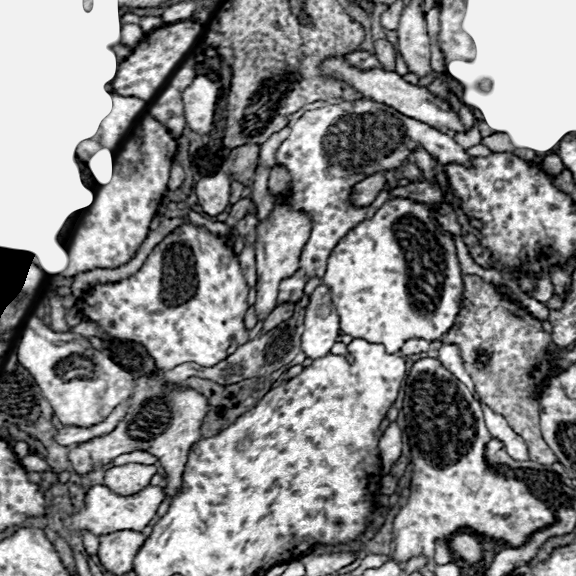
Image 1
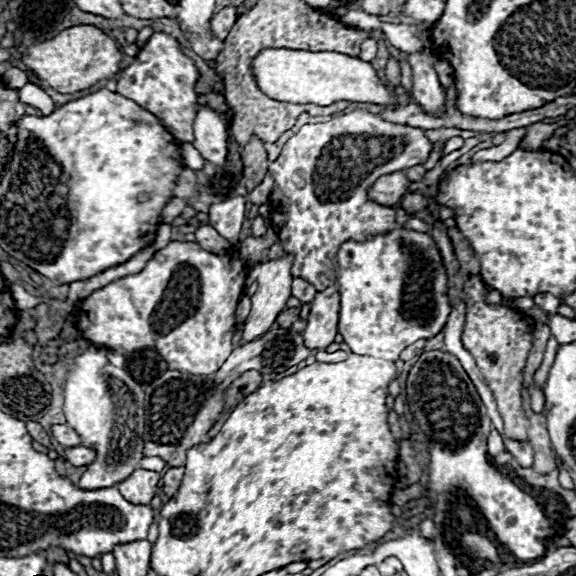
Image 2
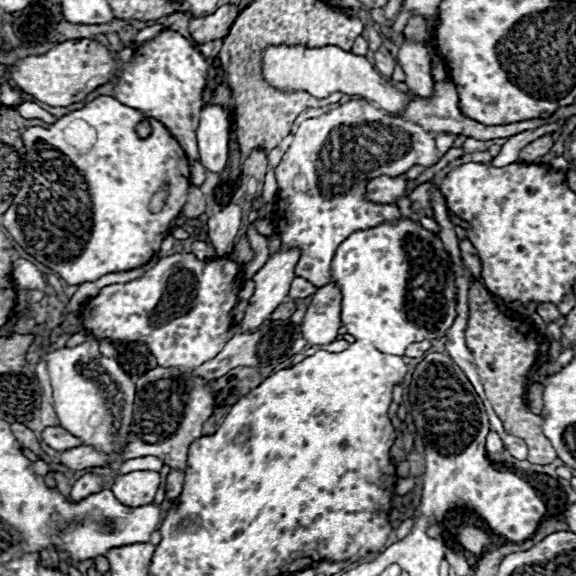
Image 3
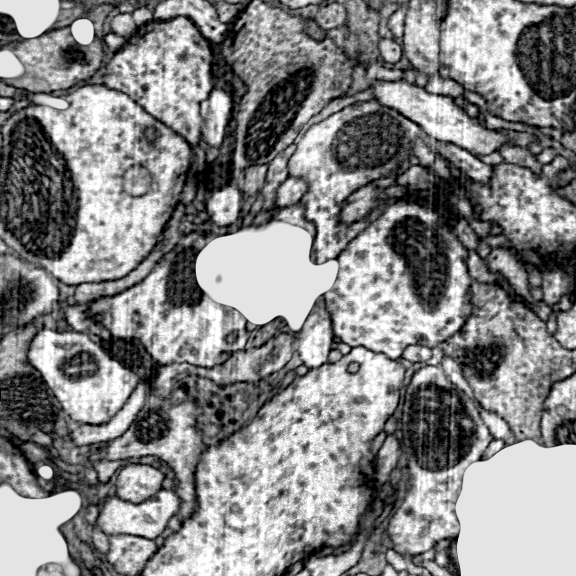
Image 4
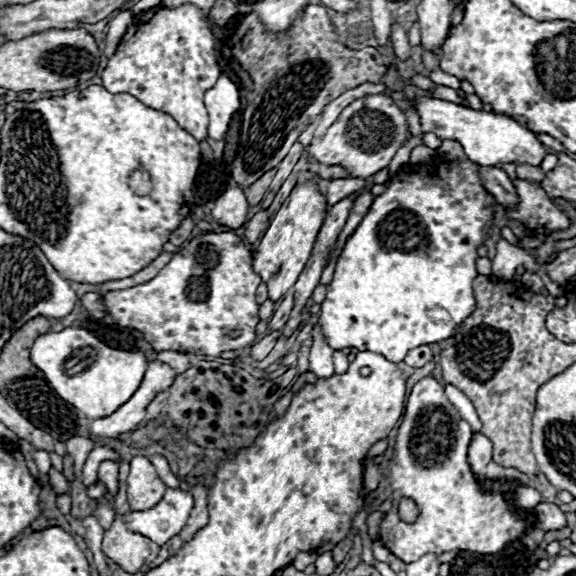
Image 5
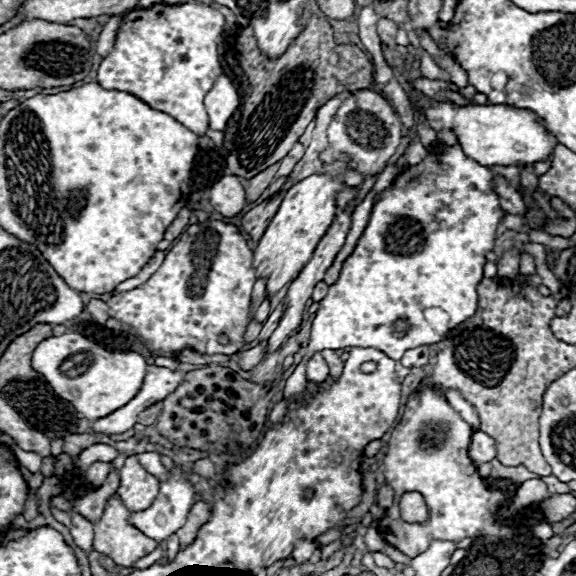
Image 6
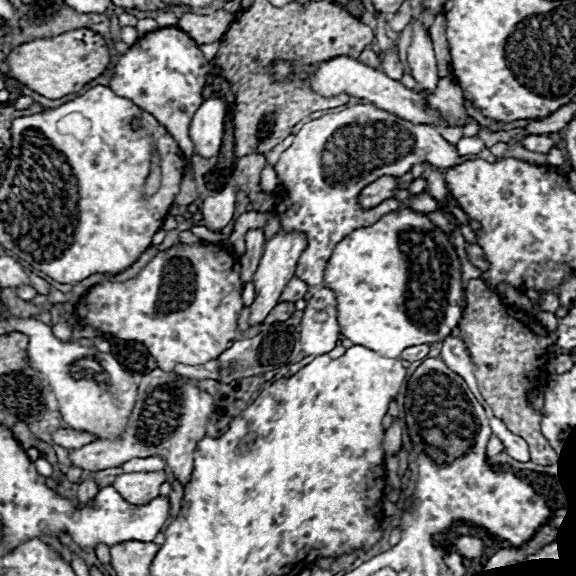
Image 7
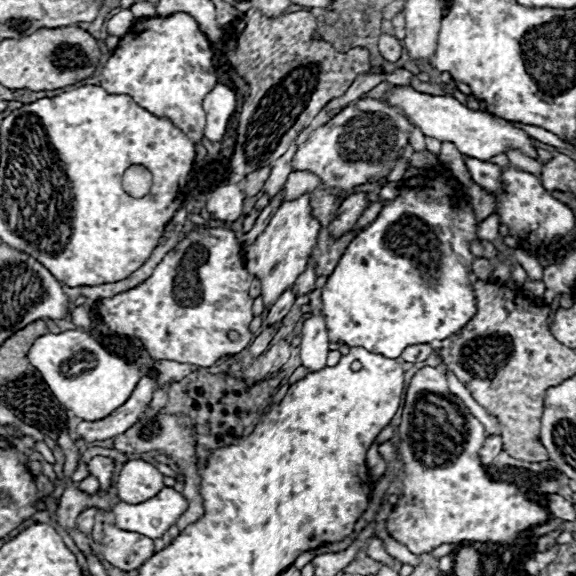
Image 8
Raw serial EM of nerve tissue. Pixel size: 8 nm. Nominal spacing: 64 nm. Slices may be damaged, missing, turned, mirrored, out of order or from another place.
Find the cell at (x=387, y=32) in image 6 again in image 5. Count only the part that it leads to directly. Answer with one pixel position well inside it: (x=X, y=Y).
(x=399, y=34)

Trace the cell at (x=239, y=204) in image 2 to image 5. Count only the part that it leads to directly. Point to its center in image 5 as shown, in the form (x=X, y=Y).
(x=232, y=209)

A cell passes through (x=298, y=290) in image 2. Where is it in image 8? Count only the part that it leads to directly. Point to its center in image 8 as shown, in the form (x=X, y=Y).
(x=280, y=311)

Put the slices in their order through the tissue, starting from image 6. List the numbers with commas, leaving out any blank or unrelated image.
6, 5, 8, 4, 1, 7, 3, 2

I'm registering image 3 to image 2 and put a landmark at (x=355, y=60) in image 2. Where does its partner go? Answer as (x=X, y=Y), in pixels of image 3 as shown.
(x=346, y=52)

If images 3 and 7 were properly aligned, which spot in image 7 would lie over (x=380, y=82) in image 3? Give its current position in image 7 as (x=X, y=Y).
(x=388, y=87)

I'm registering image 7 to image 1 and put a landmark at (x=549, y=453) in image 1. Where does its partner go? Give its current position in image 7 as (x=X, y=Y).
(x=549, y=454)

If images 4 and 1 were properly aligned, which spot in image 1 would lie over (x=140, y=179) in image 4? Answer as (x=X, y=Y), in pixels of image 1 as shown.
(x=128, y=166)

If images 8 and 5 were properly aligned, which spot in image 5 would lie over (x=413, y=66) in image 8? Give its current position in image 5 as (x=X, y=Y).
(x=423, y=69)

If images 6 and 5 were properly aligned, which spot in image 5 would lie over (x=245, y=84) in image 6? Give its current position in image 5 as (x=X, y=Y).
(x=247, y=80)

